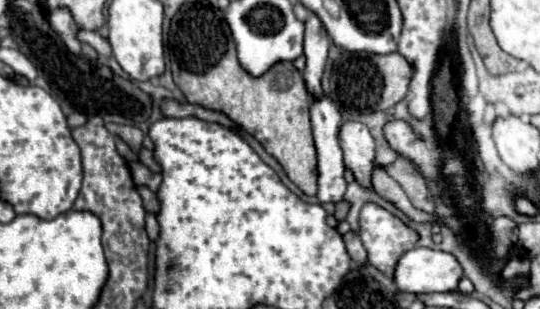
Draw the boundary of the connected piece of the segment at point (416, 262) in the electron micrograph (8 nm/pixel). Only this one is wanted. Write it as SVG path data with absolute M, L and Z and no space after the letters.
M427 247L407 251L395 269L395 283L409 293L457 291L463 267L455 255Z

